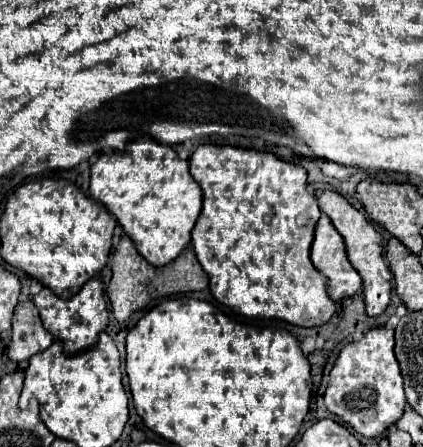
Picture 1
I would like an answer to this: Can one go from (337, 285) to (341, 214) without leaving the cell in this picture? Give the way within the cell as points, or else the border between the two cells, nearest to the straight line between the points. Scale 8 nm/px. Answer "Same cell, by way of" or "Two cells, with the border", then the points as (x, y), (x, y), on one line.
Two cells, with the border (323, 213), (330, 217), (336, 230), (344, 239), (348, 260), (362, 277), (362, 291)

